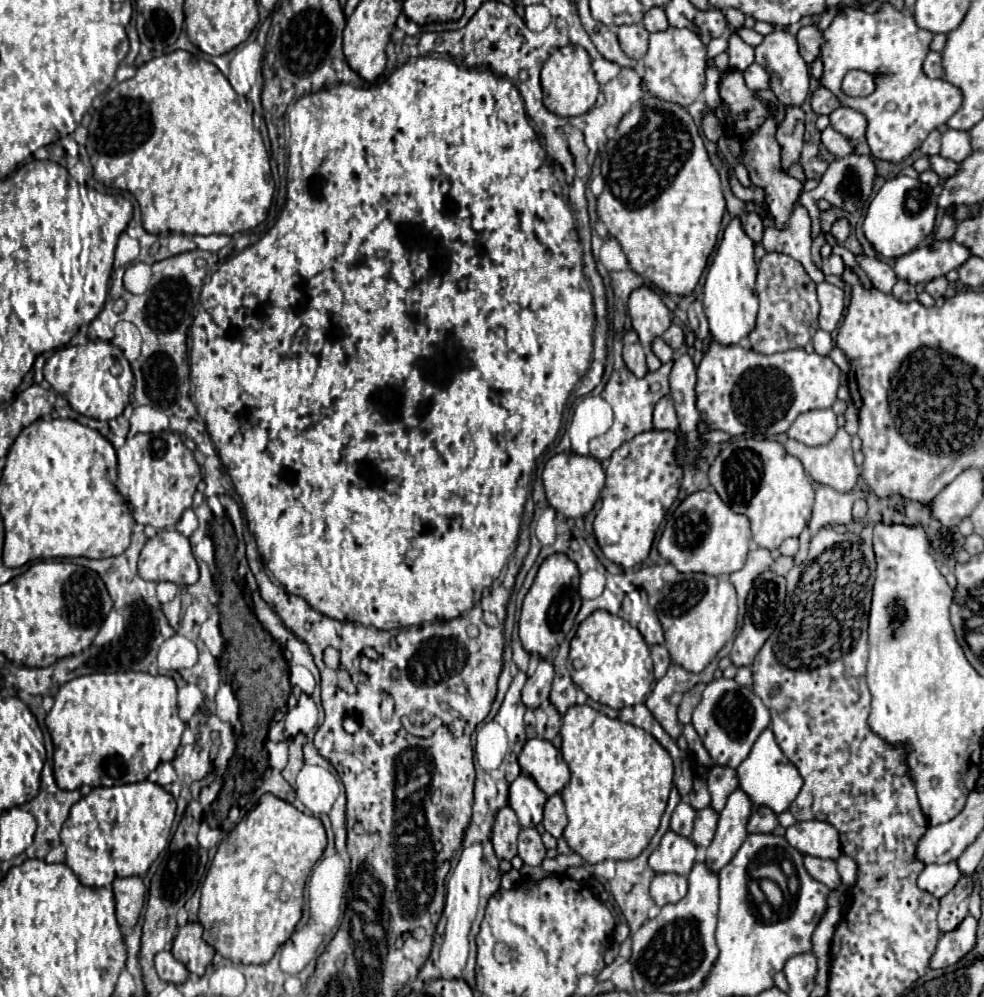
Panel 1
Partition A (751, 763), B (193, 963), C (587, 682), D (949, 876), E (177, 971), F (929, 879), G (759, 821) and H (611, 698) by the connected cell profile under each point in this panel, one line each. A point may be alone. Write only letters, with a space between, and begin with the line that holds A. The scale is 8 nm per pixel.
A
B
C H
D F
E
G

